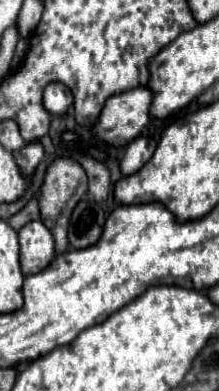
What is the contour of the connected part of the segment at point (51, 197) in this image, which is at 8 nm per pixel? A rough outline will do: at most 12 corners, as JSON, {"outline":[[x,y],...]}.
{"outline":[[73,159],[49,165],[39,209],[55,251],[69,247],[71,211],[87,193]]}

